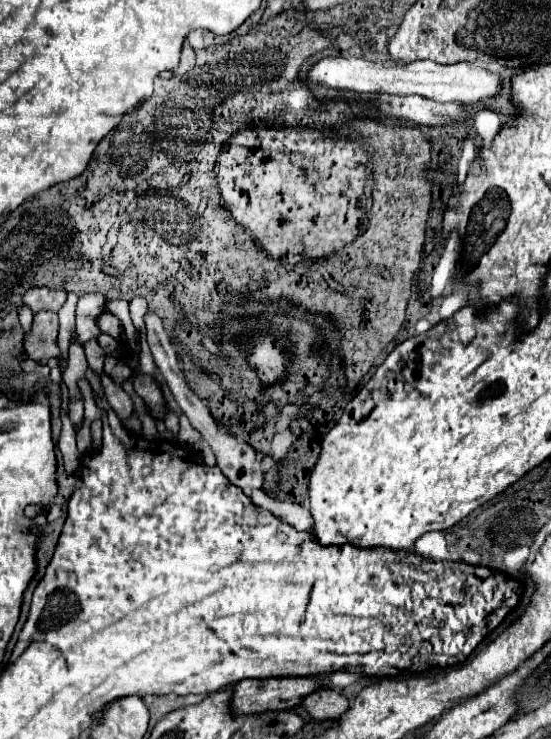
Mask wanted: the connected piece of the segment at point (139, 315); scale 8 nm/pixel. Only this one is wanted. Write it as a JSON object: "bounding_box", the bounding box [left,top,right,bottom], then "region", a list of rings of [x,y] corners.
{"bounding_box":[130,297,148,331],"region":[[[136,297],[130,301],[130,317],[138,331],[144,331],[144,313],[146,311],[148,311],[148,305],[146,305],[144,297]]]}

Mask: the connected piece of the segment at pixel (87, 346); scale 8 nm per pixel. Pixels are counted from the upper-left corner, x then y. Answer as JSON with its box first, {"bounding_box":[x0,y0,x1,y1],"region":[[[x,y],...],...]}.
{"bounding_box":[83,338,105,378],"region":[[[95,338],[86,342],[83,347],[89,367],[94,371],[95,375],[100,378],[104,374],[105,354],[102,348]]]}

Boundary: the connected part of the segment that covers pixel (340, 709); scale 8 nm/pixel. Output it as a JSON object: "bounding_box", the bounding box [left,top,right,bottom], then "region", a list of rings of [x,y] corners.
{"bounding_box":[302,689,350,721],"region":[[[318,689],[308,697],[304,697],[302,705],[308,709],[308,713],[314,719],[320,719],[320,721],[328,721],[328,719],[338,721],[342,713],[346,713],[350,707],[348,699],[340,695],[336,689]]]}

